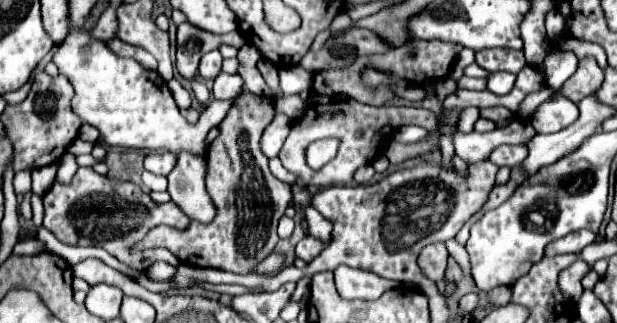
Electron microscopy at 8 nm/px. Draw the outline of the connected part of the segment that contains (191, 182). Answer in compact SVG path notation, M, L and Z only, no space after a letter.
M191 153L177 155L177 167L167 175L171 201L191 219L209 223L215 217L213 201L205 189L207 163Z

